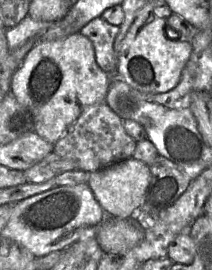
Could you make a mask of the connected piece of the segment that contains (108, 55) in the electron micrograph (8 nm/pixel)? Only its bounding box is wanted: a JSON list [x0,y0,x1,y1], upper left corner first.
[80,17,120,78]

